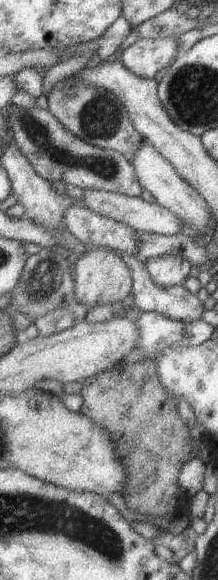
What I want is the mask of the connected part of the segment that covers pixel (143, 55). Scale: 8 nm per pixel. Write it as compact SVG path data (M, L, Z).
M177 37L146 39L140 38L126 47L120 61L123 66L141 78L153 78L157 71L168 65L178 54Z

